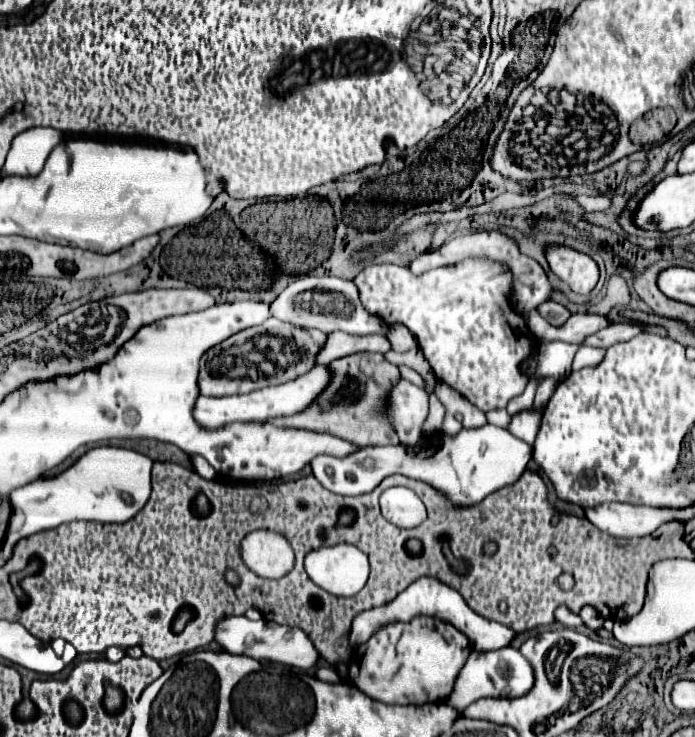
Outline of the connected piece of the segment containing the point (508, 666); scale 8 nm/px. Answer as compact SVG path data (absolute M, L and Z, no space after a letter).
M508 646L489 652L471 650L465 666L461 668L461 674L457 674L457 684L453 684L453 692L443 702L447 706L453 706L457 712L463 712L471 702L479 698L523 696L531 690L531 686L533 686L533 670L518 649Z

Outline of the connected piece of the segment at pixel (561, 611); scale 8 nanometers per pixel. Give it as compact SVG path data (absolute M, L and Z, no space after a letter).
M559 606L559 608L555 610L555 616L557 616L559 624L563 624L563 626L569 628L577 628L577 626L584 625L583 620L581 620L577 614L573 614L571 610L567 610L565 606Z

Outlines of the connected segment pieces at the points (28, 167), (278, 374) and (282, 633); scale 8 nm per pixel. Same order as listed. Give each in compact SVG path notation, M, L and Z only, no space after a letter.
M29 128L13 138L1 176L37 176L51 150L63 140L55 128Z
M269 318L261 326L253 326L249 330L241 330L209 348L201 358L201 374L197 380L201 396L229 396L229 394L245 394L263 386L287 382L301 372L313 368L313 360L321 344L325 342L325 334L319 330L297 328L293 324L279 322Z
M245 616L223 618L217 626L215 640L223 646L223 650L231 654L245 654L255 660L271 660L271 662L295 666L301 670L309 670L319 660L317 648L313 646L311 638L303 630L299 630L297 626L281 626L267 620L253 622L253 620L247 620Z

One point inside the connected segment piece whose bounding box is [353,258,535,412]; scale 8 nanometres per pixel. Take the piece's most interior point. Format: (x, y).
(475, 342)

